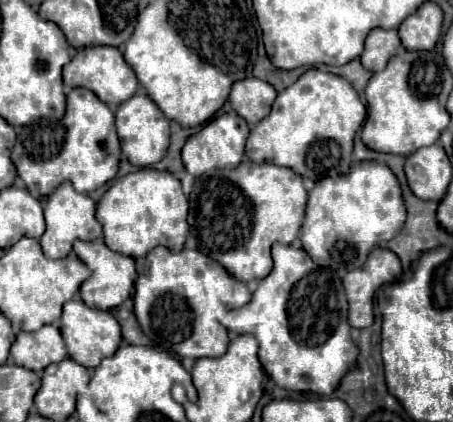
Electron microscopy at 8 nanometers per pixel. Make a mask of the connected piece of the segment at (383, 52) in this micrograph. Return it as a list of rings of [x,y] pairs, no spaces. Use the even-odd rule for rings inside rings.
[[[372,29],[366,37],[366,49],[362,53],[362,65],[368,71],[382,71],[386,61],[396,53],[400,47],[400,37],[396,29]]]

